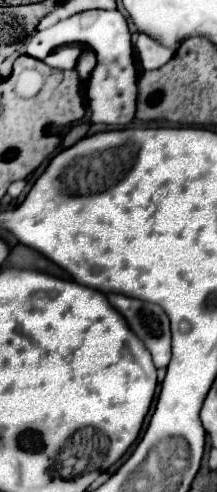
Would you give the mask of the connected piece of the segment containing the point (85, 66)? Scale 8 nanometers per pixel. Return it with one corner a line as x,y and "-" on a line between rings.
85,50
85,52
81,54
79,62
77,62
77,72
79,72
81,76
89,76
89,74
93,72
93,68
95,68
95,54
93,54
91,50

